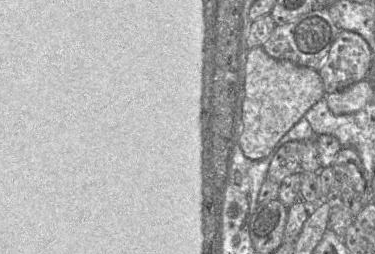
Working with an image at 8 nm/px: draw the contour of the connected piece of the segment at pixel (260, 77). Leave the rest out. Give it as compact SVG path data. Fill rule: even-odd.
M262 47L249 51L245 66L242 131L239 143L244 155L252 160L268 157L283 136L321 98L326 96L317 70L269 56Z

